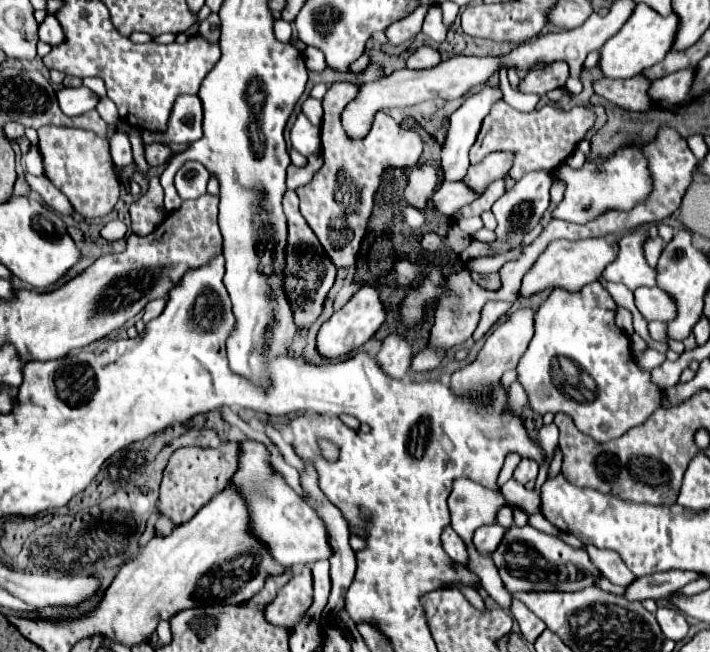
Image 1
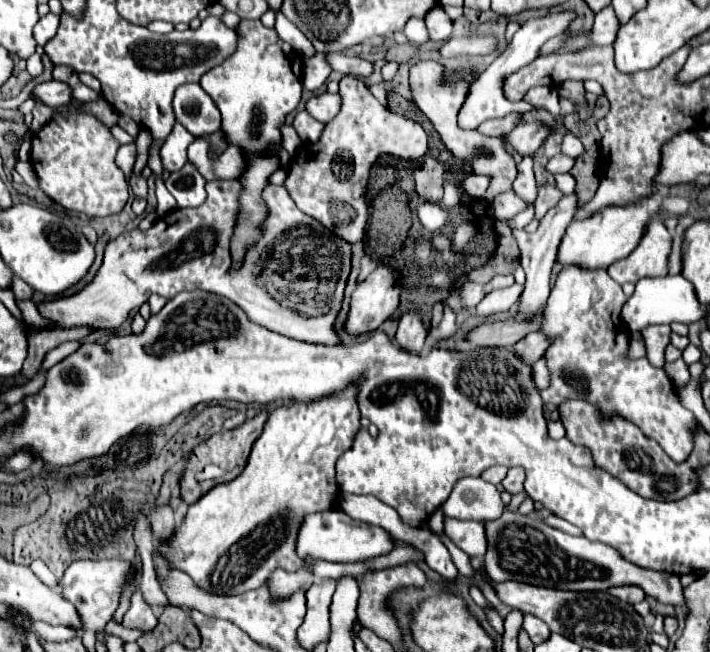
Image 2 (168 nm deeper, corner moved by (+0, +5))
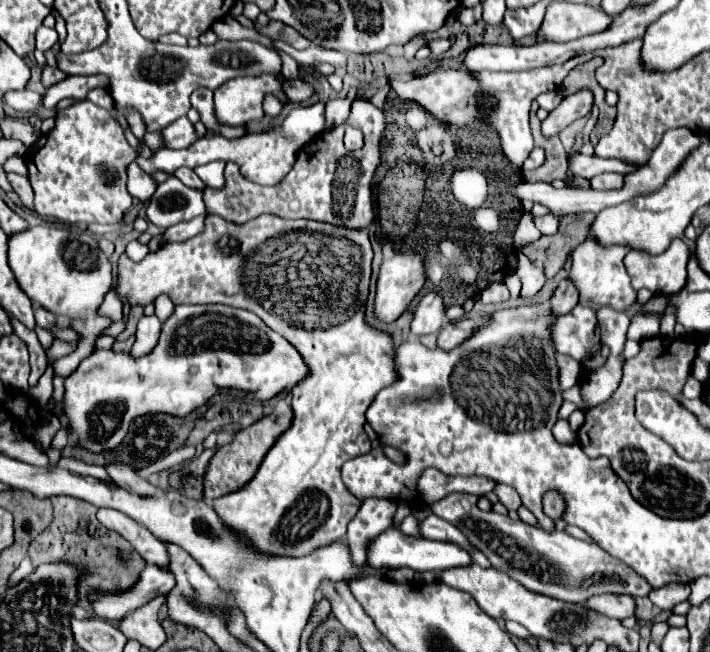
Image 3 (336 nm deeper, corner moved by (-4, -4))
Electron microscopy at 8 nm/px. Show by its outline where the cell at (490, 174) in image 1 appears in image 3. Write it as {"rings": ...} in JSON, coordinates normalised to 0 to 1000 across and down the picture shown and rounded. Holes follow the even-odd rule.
{"rings":[[[817,137],[800,149],[794,149],[794,155],[772,176],[772,183],[763,186],[763,204],[769,210],[786,207],[806,186],[825,179],[831,173],[834,161],[837,161],[837,146],[831,137]]]}

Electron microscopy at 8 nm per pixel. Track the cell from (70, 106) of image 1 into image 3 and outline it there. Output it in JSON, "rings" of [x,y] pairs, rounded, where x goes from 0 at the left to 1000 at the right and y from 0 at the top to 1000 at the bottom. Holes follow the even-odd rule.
{"rings":[[[31,137],[31,140],[8,140],[3,155],[8,161],[14,161],[17,167],[23,170],[48,170],[54,161],[56,161],[56,146],[48,143],[48,140],[39,140],[39,137]]]}

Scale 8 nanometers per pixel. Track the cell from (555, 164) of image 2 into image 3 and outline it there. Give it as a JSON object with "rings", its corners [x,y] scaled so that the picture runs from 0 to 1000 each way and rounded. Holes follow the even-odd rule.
{"rings":[[[808,238],[803,241],[803,256],[814,271],[823,275],[834,275],[837,268],[845,265],[873,265],[873,268],[887,268],[890,262],[899,262],[899,253],[890,253],[885,247],[873,247],[873,244],[848,244],[839,238]]]}

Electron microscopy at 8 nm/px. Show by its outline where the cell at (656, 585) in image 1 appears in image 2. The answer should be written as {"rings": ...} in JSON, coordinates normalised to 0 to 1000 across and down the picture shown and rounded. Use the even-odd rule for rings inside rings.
{"rings":[[[865,899],[856,908],[873,920],[879,920],[879,923],[887,923],[887,926],[904,923],[910,917],[907,908],[901,905],[901,899]]]}

